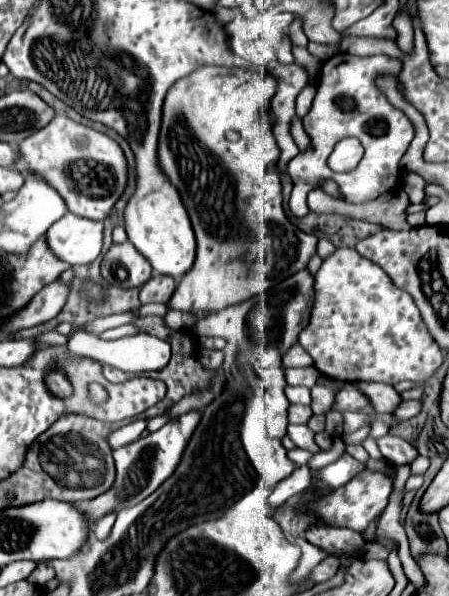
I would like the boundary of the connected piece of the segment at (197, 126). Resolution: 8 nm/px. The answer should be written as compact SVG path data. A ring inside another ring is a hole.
M199 67L195 73L179 79L165 97L159 161L163 173L181 193L197 239L195 263L177 283L169 301L171 309L193 311L207 317L267 289L269 283L265 279L269 275L283 275L283 279L287 279L305 269L309 259L317 253L317 237L299 231L287 219L281 205L281 181L277 171L279 147L275 145L275 137L265 115L273 95L275 79L269 75L259 75L251 69Z

